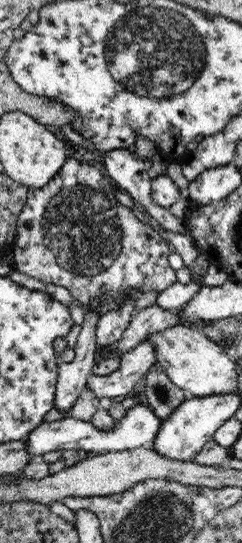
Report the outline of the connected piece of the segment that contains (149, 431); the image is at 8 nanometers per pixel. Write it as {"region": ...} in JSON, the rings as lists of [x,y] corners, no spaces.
{"region":[[[136,404],[127,409],[126,415],[117,422],[113,430],[99,430],[92,422],[85,422],[71,416],[63,420],[41,422],[35,426],[27,437],[23,439],[27,454],[32,458],[51,450],[95,450],[95,452],[106,453],[120,450],[131,450],[132,448],[151,449],[153,436],[159,430],[161,419],[148,407],[147,404]]]}

